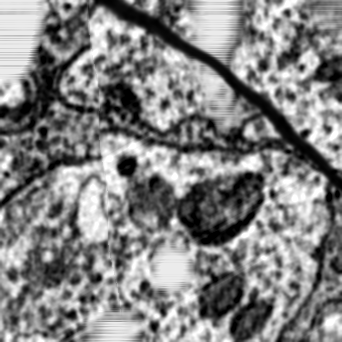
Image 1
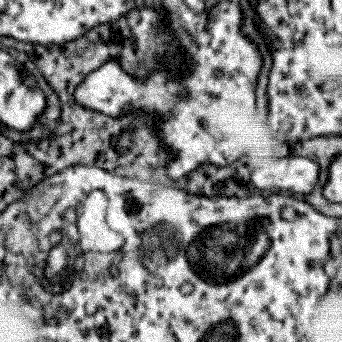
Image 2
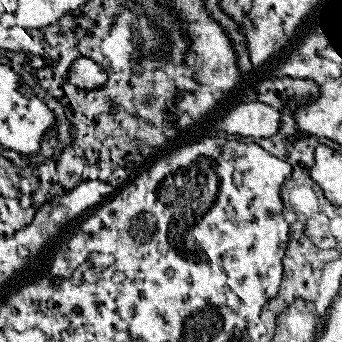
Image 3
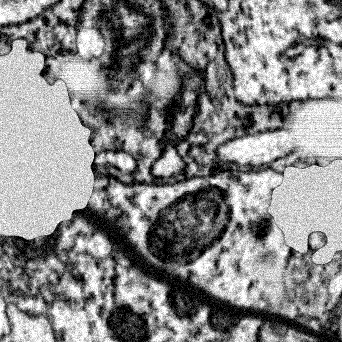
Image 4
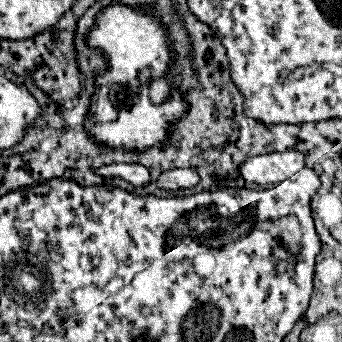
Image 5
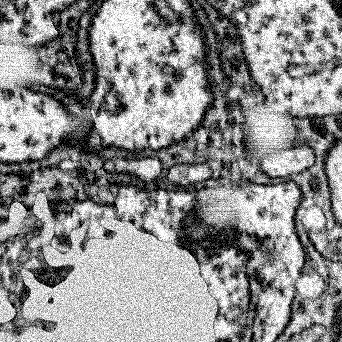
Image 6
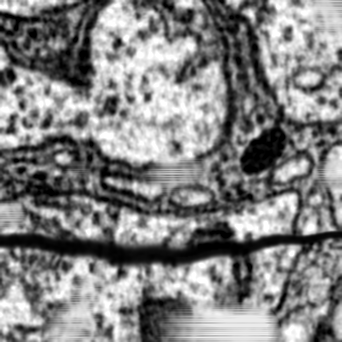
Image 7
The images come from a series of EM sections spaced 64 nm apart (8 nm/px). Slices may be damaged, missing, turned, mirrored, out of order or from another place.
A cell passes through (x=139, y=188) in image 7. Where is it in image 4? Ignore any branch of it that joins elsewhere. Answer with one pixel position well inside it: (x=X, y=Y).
(x=125, y=163)

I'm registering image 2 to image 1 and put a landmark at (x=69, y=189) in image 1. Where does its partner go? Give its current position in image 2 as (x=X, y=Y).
(x=77, y=196)

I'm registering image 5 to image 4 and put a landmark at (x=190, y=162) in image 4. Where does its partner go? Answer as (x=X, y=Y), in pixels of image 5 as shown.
(x=200, y=174)

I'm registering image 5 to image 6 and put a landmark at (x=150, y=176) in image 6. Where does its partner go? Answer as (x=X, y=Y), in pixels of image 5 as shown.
(x=138, y=184)

